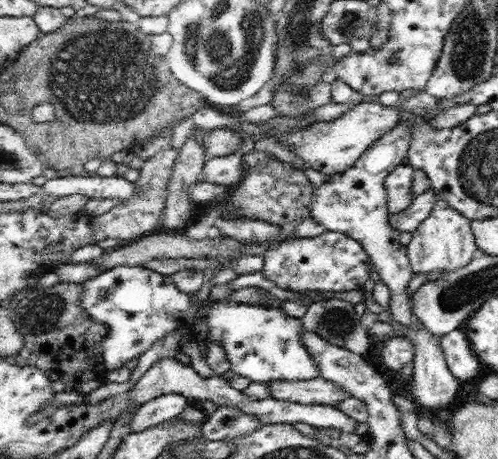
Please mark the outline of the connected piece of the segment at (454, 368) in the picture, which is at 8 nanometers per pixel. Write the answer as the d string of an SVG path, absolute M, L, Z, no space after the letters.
M462 329L439 335L439 342L443 348L448 366L458 380L466 381L480 375L479 359L472 351Z

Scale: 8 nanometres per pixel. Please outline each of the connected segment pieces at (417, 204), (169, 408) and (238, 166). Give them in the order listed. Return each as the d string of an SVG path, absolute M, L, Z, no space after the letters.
M428 190L426 194L420 194L416 200L404 209L390 215L392 226L402 232L414 233L418 226L428 218L433 203L433 191Z
M164 394L150 402L139 406L128 421L127 431L130 433L142 432L161 422L180 416L186 408L186 398L179 394Z
M240 151L226 158L204 159L199 182L238 188L248 176L248 172L250 172L250 167L246 163L246 154Z

